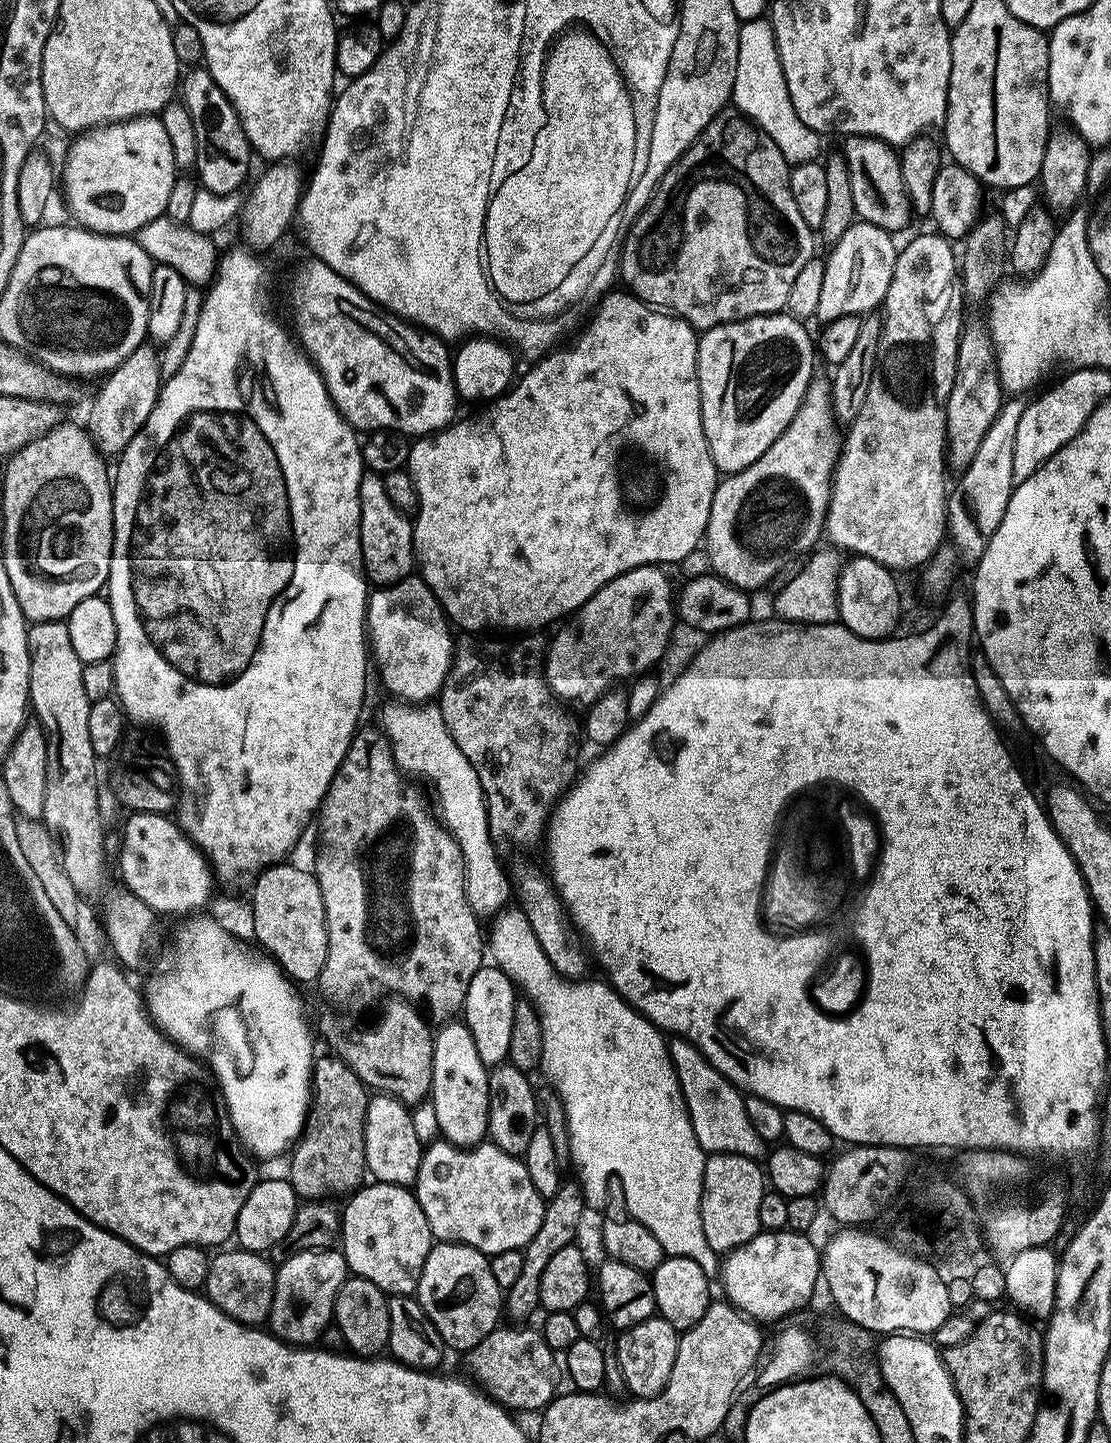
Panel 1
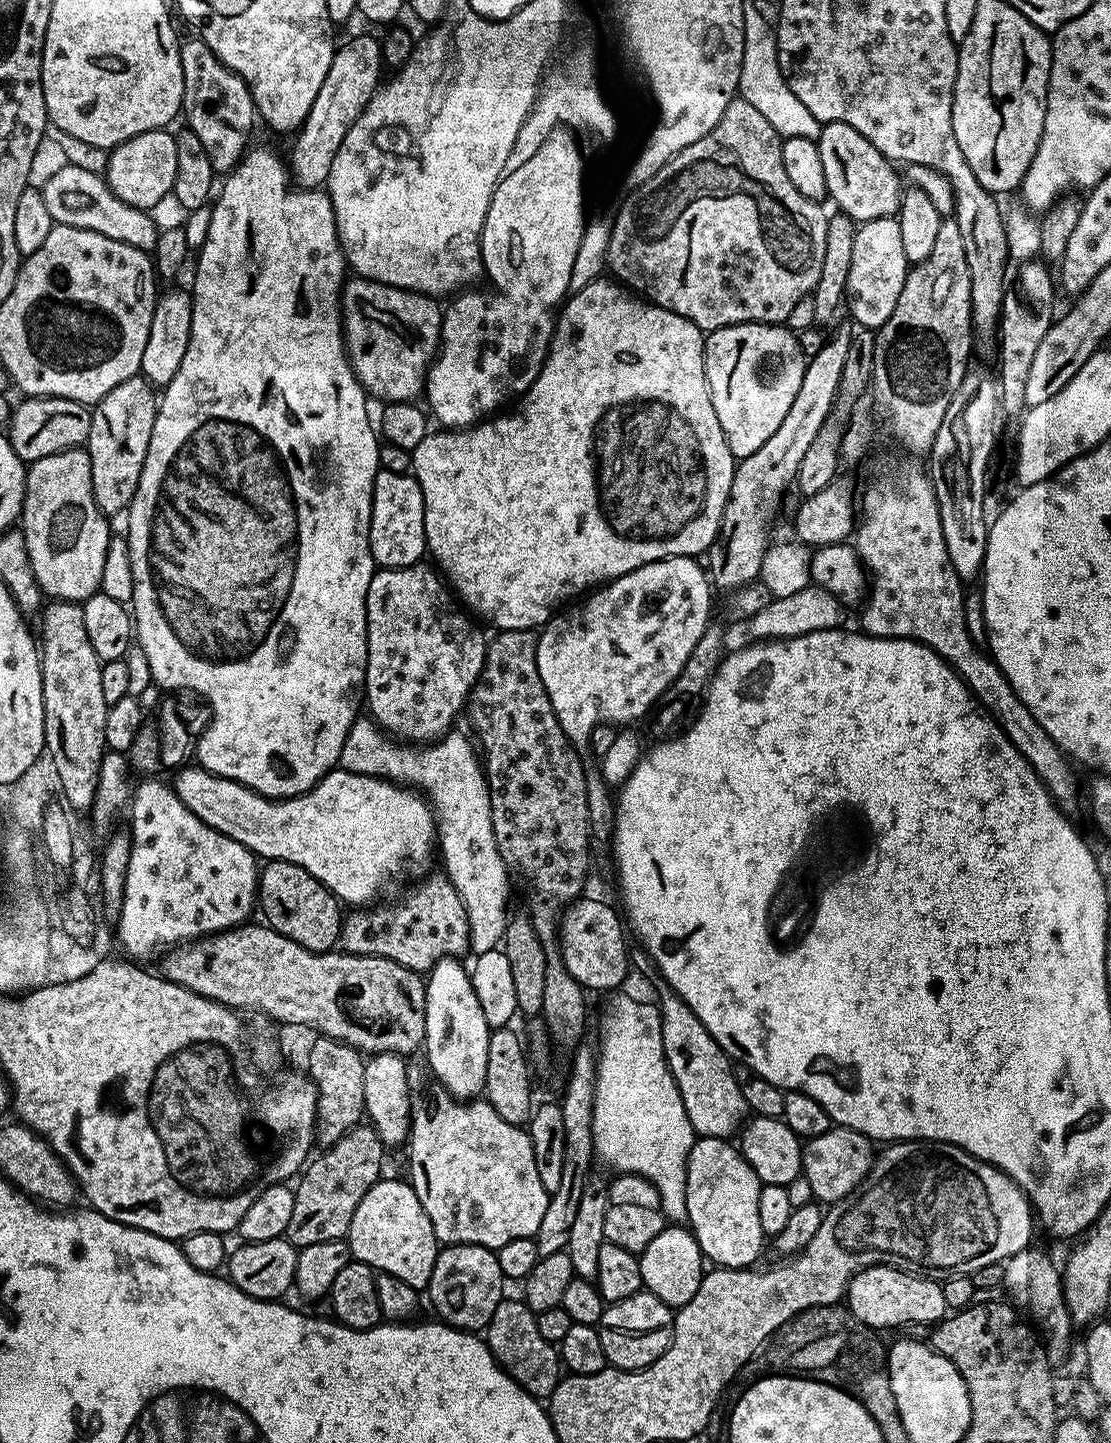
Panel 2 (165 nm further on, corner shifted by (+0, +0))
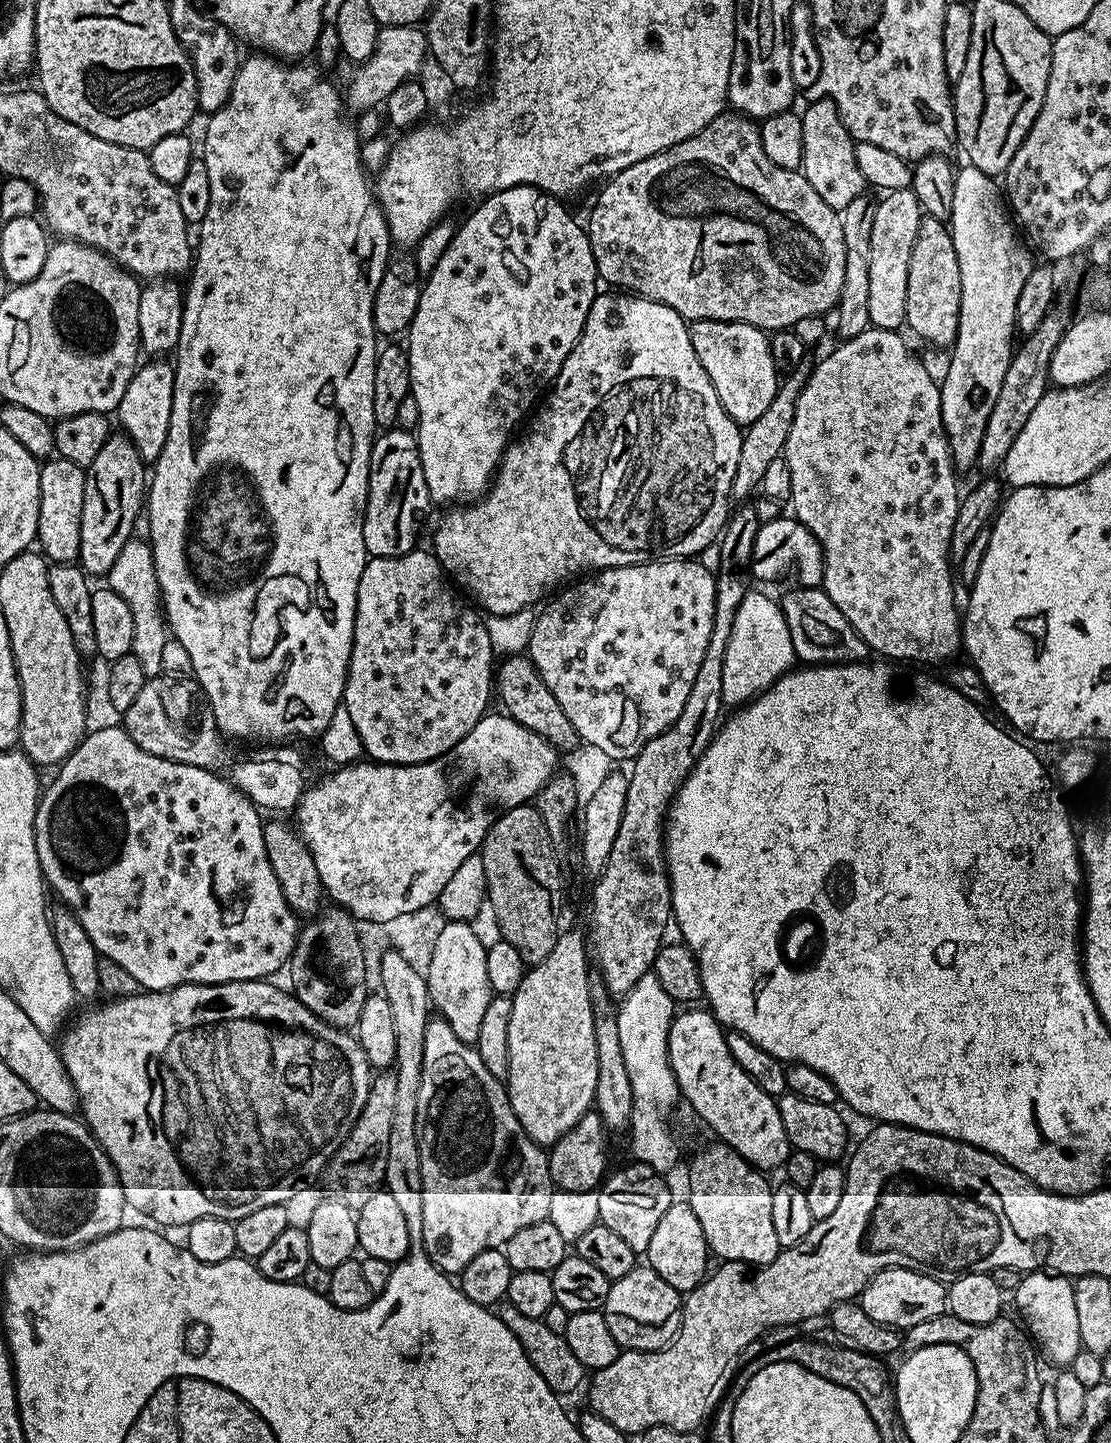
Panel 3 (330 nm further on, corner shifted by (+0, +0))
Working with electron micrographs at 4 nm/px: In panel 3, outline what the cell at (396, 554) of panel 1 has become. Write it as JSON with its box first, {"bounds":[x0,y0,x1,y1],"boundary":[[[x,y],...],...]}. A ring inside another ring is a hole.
{"bounds":[364,426,430,557],"boundary":[[[393,426],[372,441],[368,467],[368,505],[364,511],[364,545],[369,557],[401,556],[417,547],[416,535],[428,512],[430,497],[422,474],[420,451],[411,431]]]}

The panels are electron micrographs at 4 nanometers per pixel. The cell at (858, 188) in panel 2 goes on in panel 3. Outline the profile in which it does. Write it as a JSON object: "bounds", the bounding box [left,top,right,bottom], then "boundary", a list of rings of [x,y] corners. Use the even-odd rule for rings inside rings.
{"bounds":[802,98,866,210],"boundary":[[[816,98],[808,109],[803,109],[802,122],[802,171],[804,176],[818,190],[818,198],[826,206],[843,210],[854,202],[854,198],[865,195],[866,185],[858,162],[854,162],[854,150],[857,141],[848,133],[848,127],[842,122],[838,106],[827,98]]]}

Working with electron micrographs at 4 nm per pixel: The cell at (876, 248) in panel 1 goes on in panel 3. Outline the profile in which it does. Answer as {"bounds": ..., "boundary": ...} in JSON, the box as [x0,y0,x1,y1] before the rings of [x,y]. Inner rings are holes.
{"bounds":[870,188,922,330],"boundary":[[[911,188],[894,190],[883,199],[877,203],[870,233],[870,325],[900,330],[906,324],[906,278],[910,278],[910,250],[922,211]]]}

